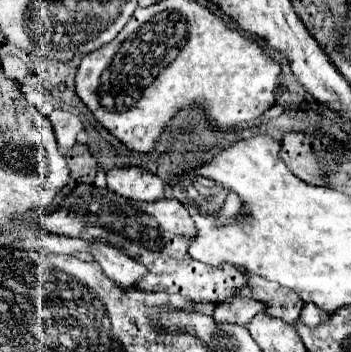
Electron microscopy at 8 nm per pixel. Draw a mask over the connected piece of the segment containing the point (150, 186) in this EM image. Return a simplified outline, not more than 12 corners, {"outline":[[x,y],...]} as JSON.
{"outline":[[140,166],[106,170],[108,190],[158,200],[164,182]]}

